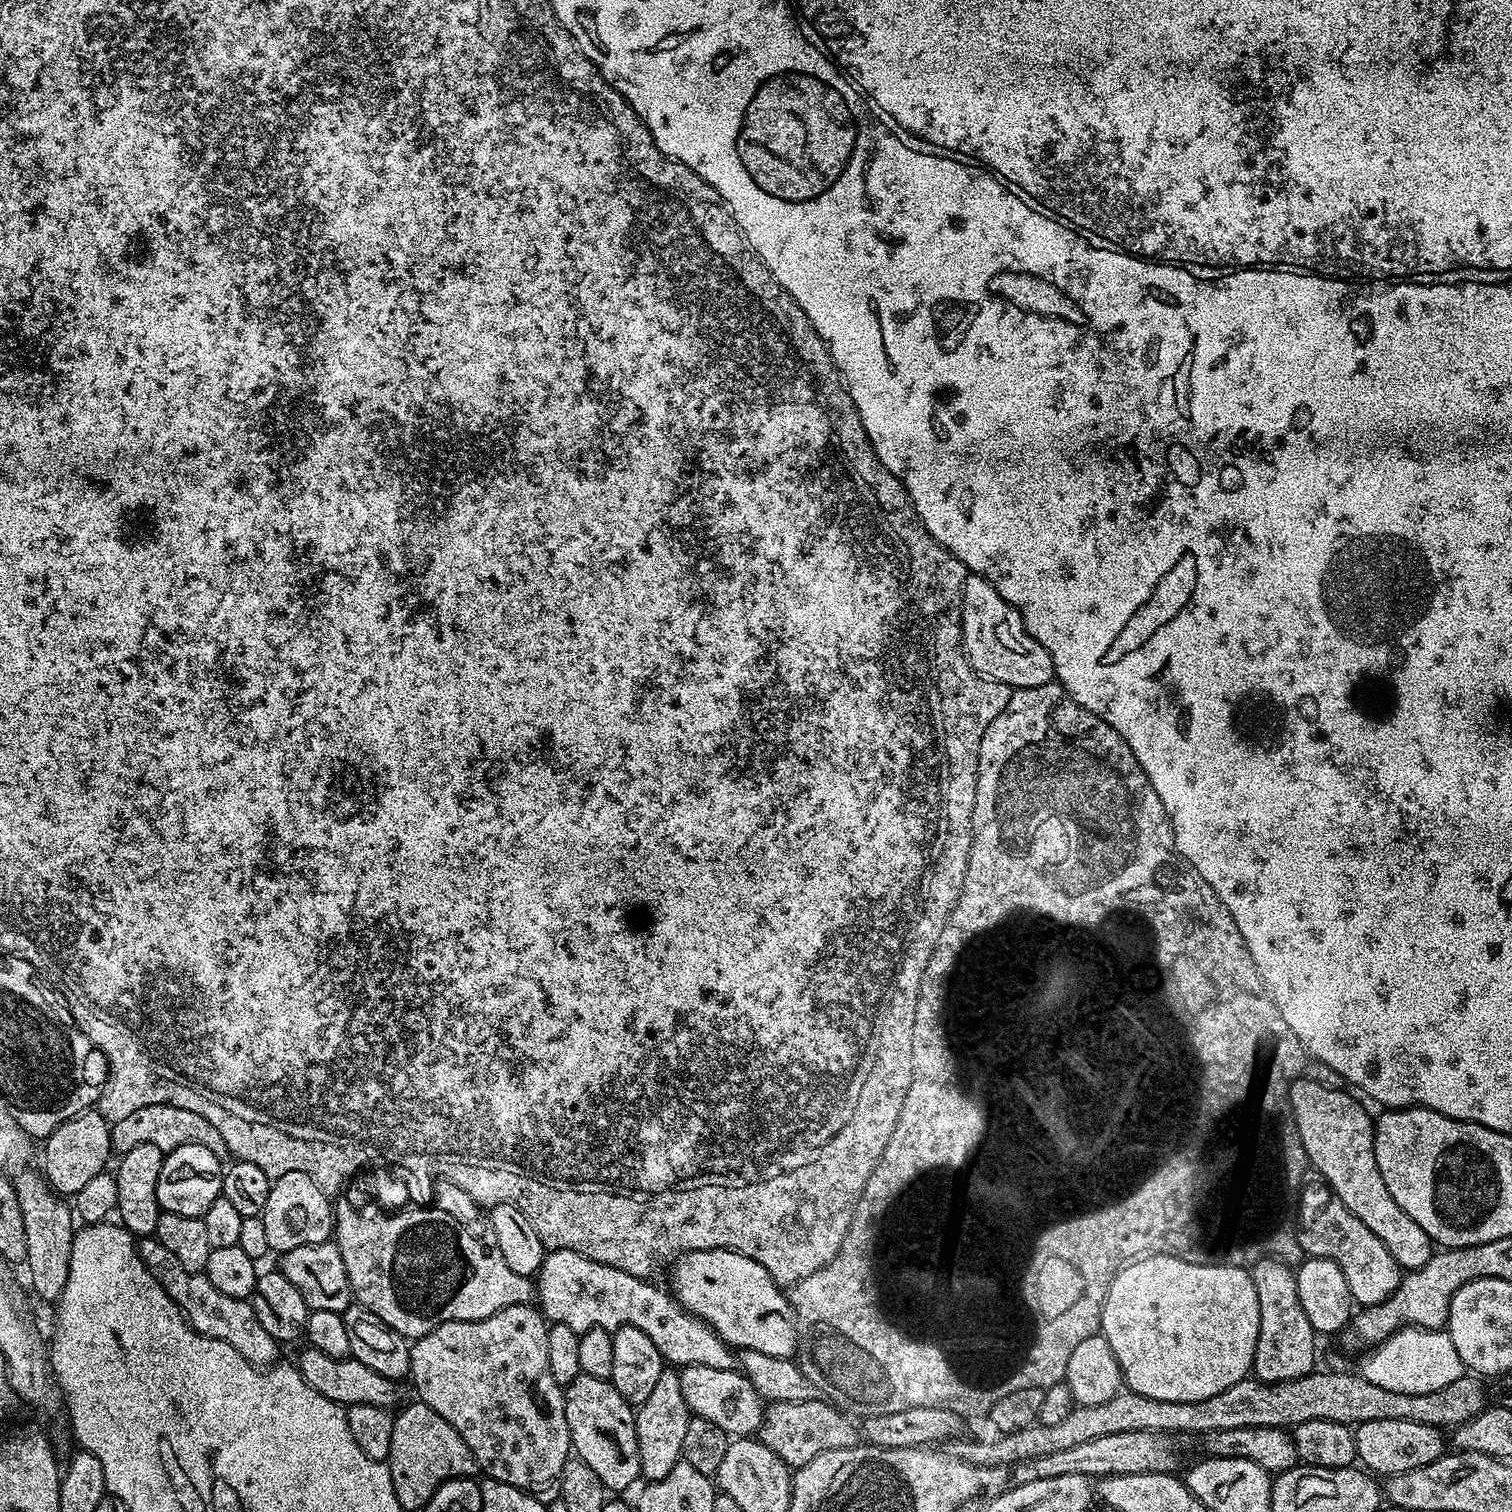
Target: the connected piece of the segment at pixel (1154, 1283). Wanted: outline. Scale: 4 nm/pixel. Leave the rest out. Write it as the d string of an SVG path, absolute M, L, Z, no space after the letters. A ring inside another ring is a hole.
M1182 1258L1169 1259L1167 1264L1170 1271L1177 1271L1176 1277L1160 1272L1156 1280L1140 1280L1139 1263L1133 1262L1121 1268L1108 1286L1098 1323L1104 1327L1107 1347L1112 1349L1120 1364L1123 1383L1136 1394L1166 1402L1196 1402L1213 1398L1253 1371L1256 1343L1260 1337L1260 1298L1251 1275L1243 1267L1188 1264ZM1148 1291L1156 1292L1156 1296L1148 1300L1149 1306L1156 1308L1156 1321L1153 1324L1136 1324L1144 1308L1144 1292Z

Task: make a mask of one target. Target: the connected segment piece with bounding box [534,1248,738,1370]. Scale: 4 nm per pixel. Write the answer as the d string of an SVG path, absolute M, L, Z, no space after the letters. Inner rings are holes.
M557 1248L545 1255L540 1271L534 1277L534 1296L544 1319L552 1324L565 1324L575 1332L591 1328L615 1330L628 1324L634 1325L672 1366L701 1364L714 1366L714 1370L733 1370L738 1356L732 1345L727 1344L703 1320L680 1307L676 1297L664 1292L647 1279L631 1276L617 1268L594 1262L574 1250Z

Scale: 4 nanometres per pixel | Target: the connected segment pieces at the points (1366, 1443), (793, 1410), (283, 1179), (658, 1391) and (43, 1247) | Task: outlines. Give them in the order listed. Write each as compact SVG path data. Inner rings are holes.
M1382 1418L1378 1422L1357 1424L1354 1431L1356 1433L1357 1461L1369 1473L1380 1478L1395 1476L1398 1472L1414 1470L1418 1466L1426 1466L1437 1460L1439 1456L1445 1455L1446 1452L1446 1448L1444 1448L1445 1433L1439 1428L1432 1428L1422 1422Z
M824 1398L807 1400L806 1402L782 1402L778 1400L765 1407L764 1420L760 1423L758 1439L761 1444L774 1450L774 1454L778 1454L778 1458L782 1458L785 1464L797 1469L806 1462L810 1462L810 1458L818 1458L818 1454L822 1454L826 1450L857 1447L861 1443L862 1432L857 1425L856 1428L852 1425L851 1419L853 1420L851 1415L845 1414L835 1404Z
M293 1170L272 1181L270 1198L266 1198L262 1219L269 1249L273 1253L283 1254L298 1250L298 1246L329 1243L334 1232L334 1204L325 1192L318 1190L318 1182L314 1182L310 1174Z
M672 1370L664 1371L654 1385L650 1398L639 1404L635 1414L641 1477L648 1482L666 1478L666 1474L670 1474L681 1459L684 1450L682 1438L686 1438L686 1426L690 1419L686 1398L682 1398L679 1375Z
M43 1175L16 1176L14 1183L18 1194L18 1206L22 1208L22 1224L26 1226L26 1267L32 1279L32 1288L44 1300L59 1301L70 1274L70 1254L72 1253L73 1213L63 1199L53 1192Z

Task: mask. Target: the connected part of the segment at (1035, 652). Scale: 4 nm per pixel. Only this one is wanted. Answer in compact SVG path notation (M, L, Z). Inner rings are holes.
M965 575L960 625L964 653L979 676L1002 682L1013 690L1053 683L1050 654L1026 630L1020 611L1010 606L1010 602L1006 602L1006 598L1002 598L1002 594L998 594L998 590L994 590L994 586L986 582L986 578Z

